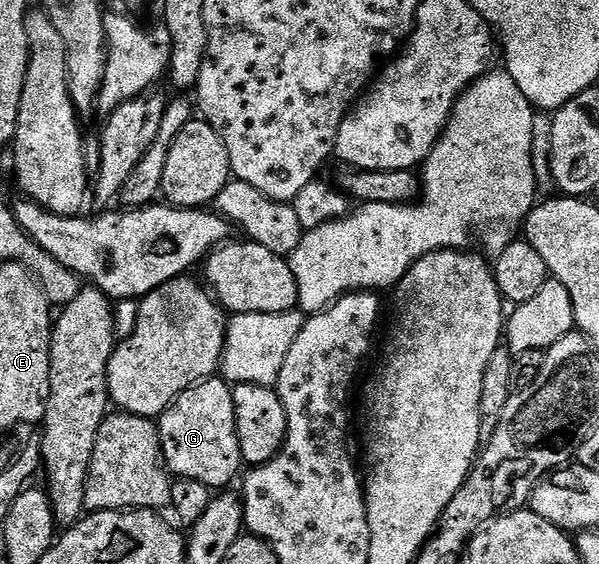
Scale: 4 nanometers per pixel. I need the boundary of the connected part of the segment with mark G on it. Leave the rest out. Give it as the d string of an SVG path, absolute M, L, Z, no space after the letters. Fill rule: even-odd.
M223 378L204 379L185 389L159 416L158 426L164 464L173 476L202 481L202 485L213 489L224 489L236 474L241 474L234 397L232 387Z

